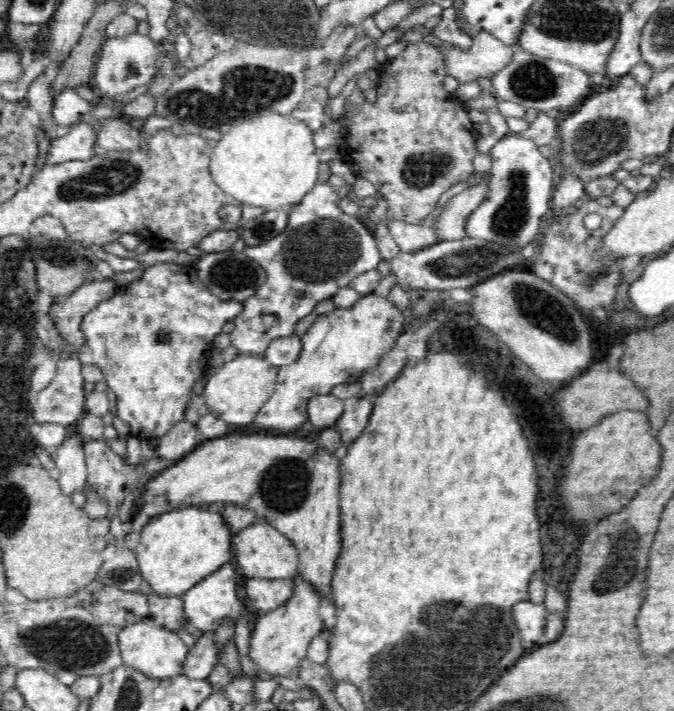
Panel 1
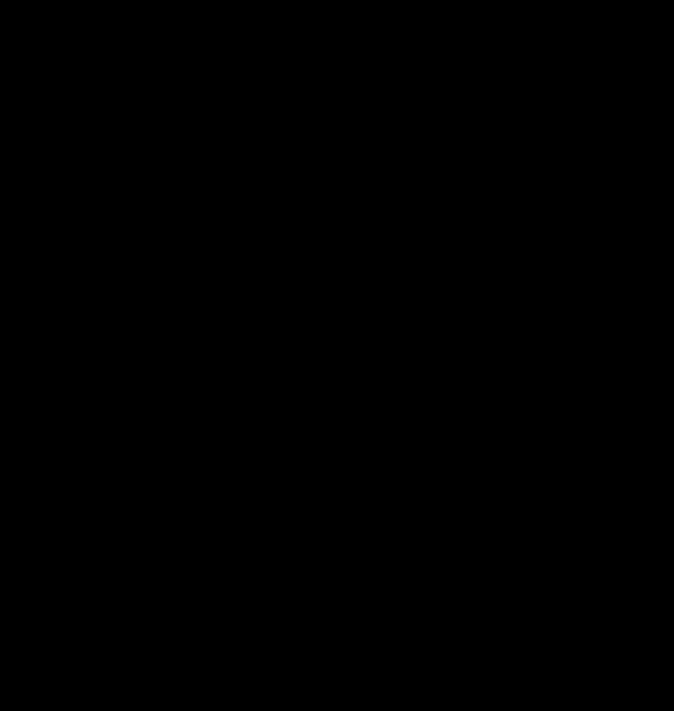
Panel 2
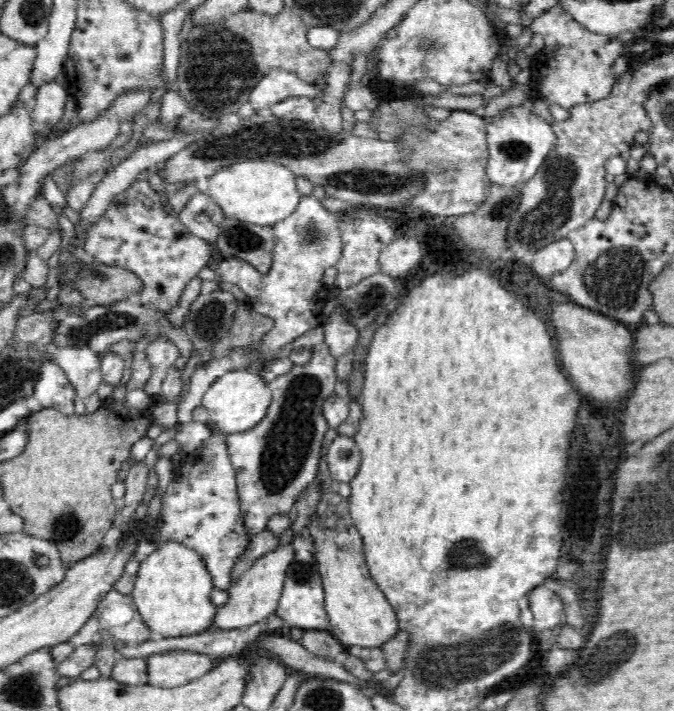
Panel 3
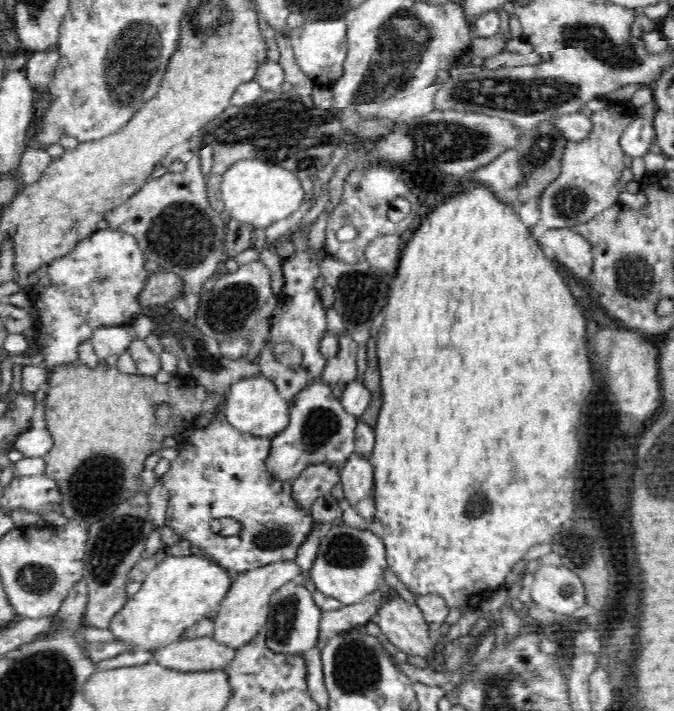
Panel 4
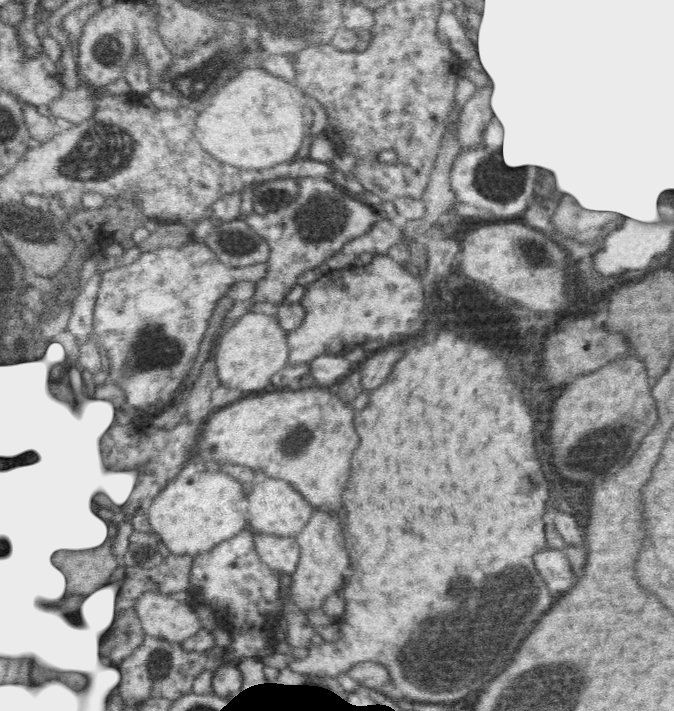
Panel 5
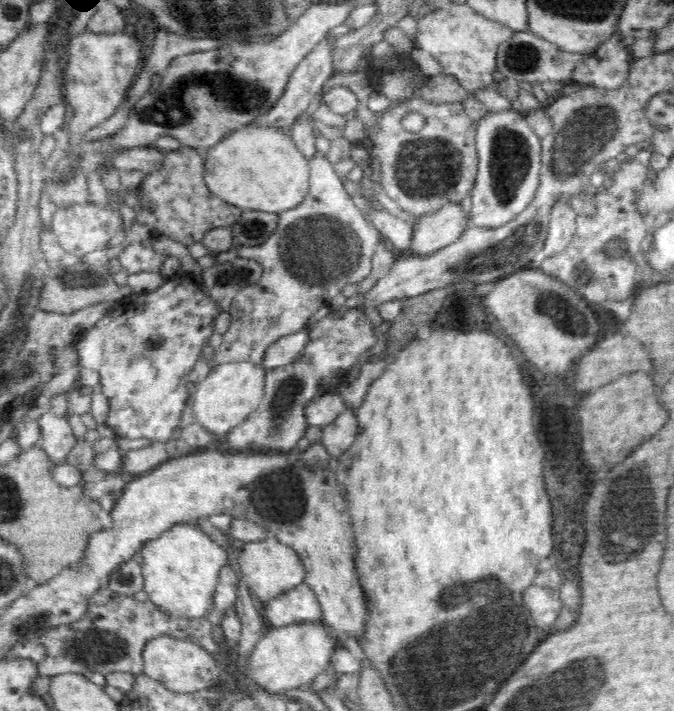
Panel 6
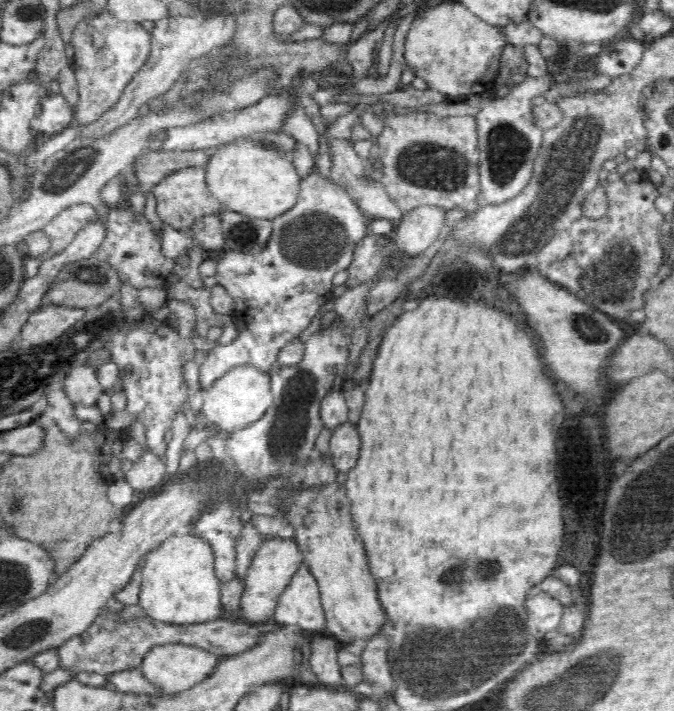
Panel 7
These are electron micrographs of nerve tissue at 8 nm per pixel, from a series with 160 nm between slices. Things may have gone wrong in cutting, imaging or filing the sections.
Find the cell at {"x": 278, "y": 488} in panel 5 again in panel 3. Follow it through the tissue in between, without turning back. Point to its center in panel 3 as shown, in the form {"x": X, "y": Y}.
{"x": 256, "y": 596}

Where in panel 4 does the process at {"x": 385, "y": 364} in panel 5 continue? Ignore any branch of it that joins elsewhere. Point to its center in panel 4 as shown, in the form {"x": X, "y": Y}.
{"x": 358, "y": 477}

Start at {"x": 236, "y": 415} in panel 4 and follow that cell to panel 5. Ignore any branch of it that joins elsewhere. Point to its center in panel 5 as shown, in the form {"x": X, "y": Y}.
{"x": 254, "y": 349}

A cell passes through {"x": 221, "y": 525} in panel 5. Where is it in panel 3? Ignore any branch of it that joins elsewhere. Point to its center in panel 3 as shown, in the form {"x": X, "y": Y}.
{"x": 173, "y": 591}

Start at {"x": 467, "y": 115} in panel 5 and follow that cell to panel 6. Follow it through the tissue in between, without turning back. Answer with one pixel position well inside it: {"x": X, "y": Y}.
{"x": 432, "y": 233}

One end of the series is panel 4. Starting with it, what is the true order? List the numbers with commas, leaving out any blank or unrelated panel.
4, 3, 7, 6, 1, 5

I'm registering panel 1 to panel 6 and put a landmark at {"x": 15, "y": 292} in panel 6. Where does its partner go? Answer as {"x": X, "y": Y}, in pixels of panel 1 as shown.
{"x": 13, "y": 272}

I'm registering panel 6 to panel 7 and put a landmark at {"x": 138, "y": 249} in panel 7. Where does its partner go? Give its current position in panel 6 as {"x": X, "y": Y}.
{"x": 144, "y": 251}

